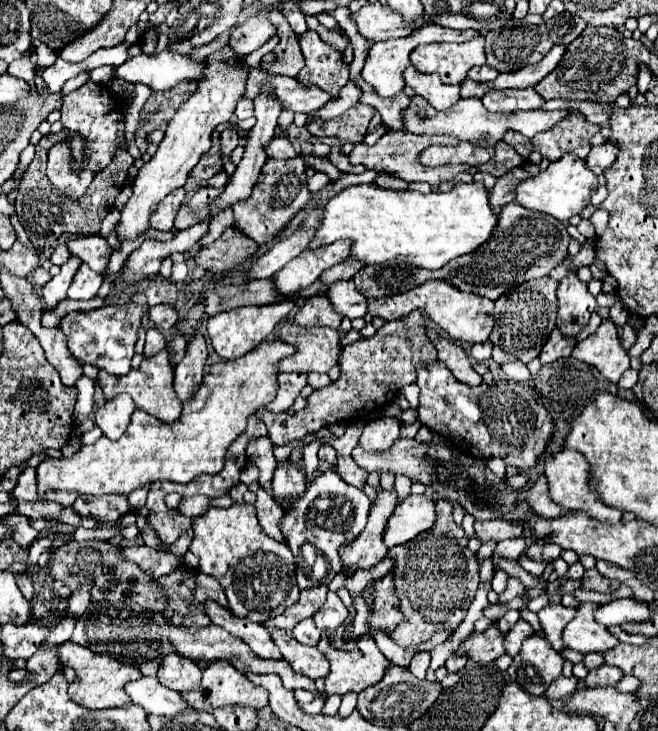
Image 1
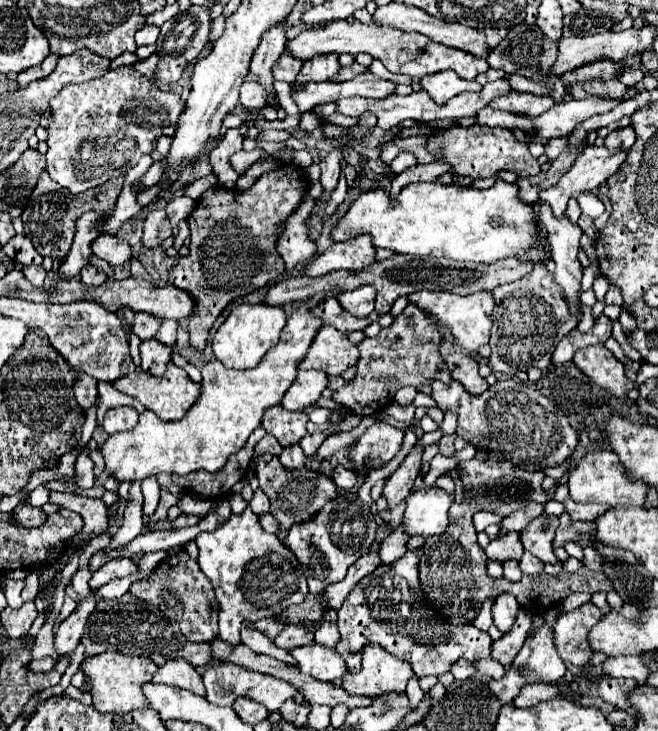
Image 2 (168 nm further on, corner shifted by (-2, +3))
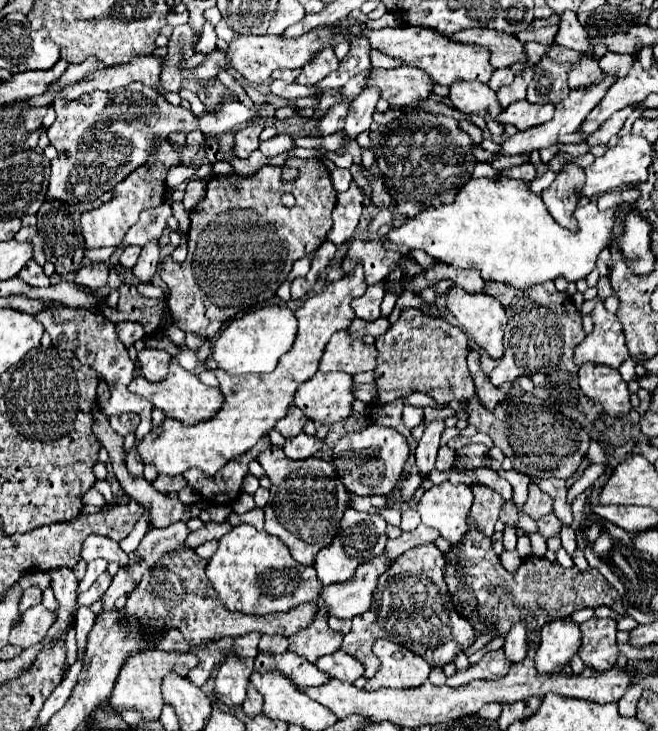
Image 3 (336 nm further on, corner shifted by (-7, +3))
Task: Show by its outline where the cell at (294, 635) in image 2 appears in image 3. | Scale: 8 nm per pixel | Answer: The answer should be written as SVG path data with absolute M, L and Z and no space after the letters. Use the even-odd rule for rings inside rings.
M263 635L259 645L257 645L257 651L267 653L267 655L285 653L287 651L287 639L281 635Z

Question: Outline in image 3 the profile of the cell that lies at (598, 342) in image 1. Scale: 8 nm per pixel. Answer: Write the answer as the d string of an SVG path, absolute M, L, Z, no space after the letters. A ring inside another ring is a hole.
M585 363L579 369L579 387L611 417L625 417L633 409L629 403L627 383L615 369L605 365L593 367L591 363Z

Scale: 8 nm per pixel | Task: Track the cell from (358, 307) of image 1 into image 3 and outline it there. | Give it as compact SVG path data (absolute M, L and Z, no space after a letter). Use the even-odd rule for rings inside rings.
M371 285L367 287L365 295L359 297L359 299L353 299L351 307L355 311L355 315L359 319L365 319L365 321L375 321L379 319L379 307L381 307L381 301L383 301L383 295L385 295L385 289L381 285Z

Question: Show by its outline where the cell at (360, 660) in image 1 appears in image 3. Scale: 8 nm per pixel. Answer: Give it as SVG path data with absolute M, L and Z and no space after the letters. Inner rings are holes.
M377 639L373 653L381 659L381 669L373 679L367 681L367 691L377 691L381 687L411 689L427 681L431 665L421 657L407 651L407 647L391 643L387 639Z

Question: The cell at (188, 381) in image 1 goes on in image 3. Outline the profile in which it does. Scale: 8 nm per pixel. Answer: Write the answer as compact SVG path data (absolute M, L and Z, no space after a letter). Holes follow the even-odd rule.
M287 157L285 167L297 167L299 179L283 183L277 165L265 165L251 177L231 173L209 179L205 197L191 211L187 259L175 263L165 257L161 263L161 279L169 287L171 317L185 333L211 339L239 311L273 299L293 263L313 253L327 239L333 223L331 211L337 203L327 167L319 157ZM283 193L291 193L297 203L285 207L281 203Z

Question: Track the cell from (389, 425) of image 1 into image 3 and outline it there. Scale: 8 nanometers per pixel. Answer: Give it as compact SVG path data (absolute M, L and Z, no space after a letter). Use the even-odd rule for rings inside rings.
M371 423L363 431L347 433L333 447L331 461L335 465L335 473L343 479L347 491L359 497L367 497L367 495L391 495L399 487L399 479L403 475L403 465L407 457L409 457L409 445L401 433Z

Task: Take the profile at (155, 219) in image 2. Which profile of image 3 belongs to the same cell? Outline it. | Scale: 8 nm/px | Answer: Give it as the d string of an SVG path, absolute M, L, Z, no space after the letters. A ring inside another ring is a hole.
M153 241L143 247L137 265L133 267L133 275L139 279L139 283L149 283L157 271L159 265L159 243Z

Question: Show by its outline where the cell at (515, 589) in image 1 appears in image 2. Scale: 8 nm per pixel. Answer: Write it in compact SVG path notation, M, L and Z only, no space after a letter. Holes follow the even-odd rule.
M506 561L504 563L504 577L508 579L508 581L520 581L522 579L522 571L520 571L520 567L518 567L518 561Z

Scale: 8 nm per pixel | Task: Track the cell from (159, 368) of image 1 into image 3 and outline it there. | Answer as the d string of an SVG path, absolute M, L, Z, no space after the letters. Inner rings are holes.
M171 359L171 365L169 365L169 375L159 381L159 383L151 383L143 377L137 377L129 383L129 391L141 395L143 399L151 401L153 407L161 409L167 417L173 417L173 419L179 419L187 425L195 425L195 423L201 423L201 421L209 421L221 407L223 407L223 395L219 389L213 389L213 387L207 387L199 381L199 377L191 371L185 371L177 359Z

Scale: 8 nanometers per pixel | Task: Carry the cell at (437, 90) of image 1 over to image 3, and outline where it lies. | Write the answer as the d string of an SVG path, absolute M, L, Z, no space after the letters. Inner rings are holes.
M479 81L453 83L449 97L455 103L455 109L459 109L461 113L475 113L483 119L491 115L491 119L495 121L499 111L503 111L503 107L499 107L495 91Z

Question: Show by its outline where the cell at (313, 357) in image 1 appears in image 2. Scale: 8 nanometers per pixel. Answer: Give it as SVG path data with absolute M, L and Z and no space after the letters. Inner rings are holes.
M322 325L308 353L300 361L300 369L318 369L326 375L340 375L358 361L358 349L344 333L330 325Z

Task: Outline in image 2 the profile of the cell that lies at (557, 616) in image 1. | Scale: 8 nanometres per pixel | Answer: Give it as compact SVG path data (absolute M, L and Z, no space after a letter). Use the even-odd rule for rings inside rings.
M584 603L574 611L562 611L552 625L554 645L564 661L574 665L586 665L594 653L586 641L590 627L602 617L600 609L592 603Z

